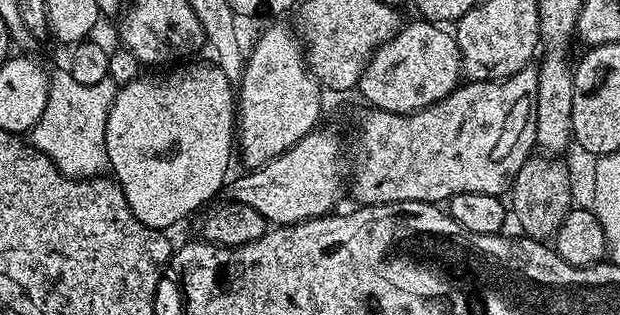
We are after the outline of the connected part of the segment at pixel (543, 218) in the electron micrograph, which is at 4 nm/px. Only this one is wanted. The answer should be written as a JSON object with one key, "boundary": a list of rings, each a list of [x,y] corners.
{"boundary":[[[530,156],[515,176],[511,187],[511,214],[512,217],[513,214],[517,217],[517,222],[521,225],[520,233],[524,237],[552,239],[569,211],[574,209],[573,182],[569,179],[568,168],[561,161],[557,156]]]}

